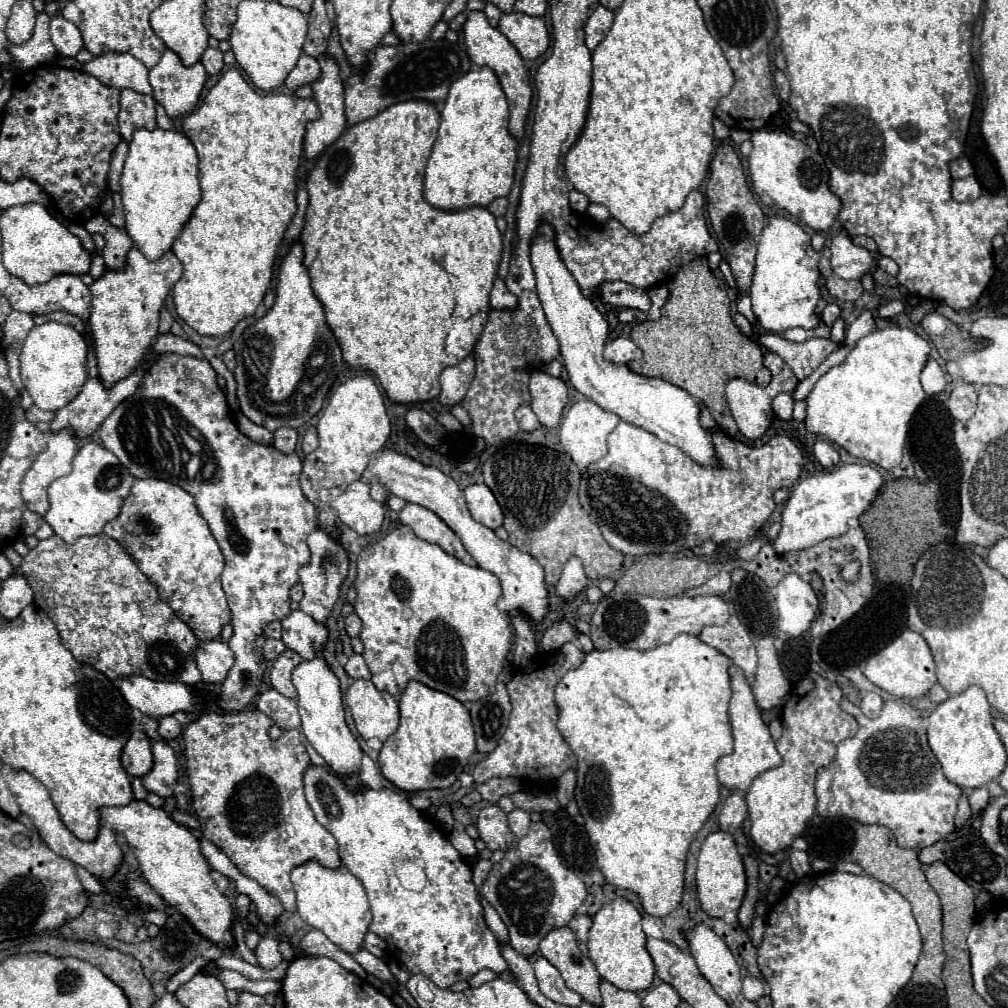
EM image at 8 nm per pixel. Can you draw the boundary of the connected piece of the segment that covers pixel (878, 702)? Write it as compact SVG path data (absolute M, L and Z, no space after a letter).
M864 693L862 703L860 703L860 709L862 709L862 713L864 713L866 717L874 719L874 717L880 715L882 705L884 705L884 701L882 701L880 695L876 695L876 693Z

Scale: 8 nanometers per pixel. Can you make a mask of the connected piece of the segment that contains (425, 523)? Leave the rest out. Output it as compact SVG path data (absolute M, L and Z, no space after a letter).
M408 503L402 511L400 511L400 521L408 527L412 527L412 531L428 541L428 543L436 543L440 545L446 553L450 553L452 557L460 559L466 565L476 565L476 561L470 557L470 553L464 549L464 545L460 543L460 539L456 537L456 533L430 509L422 507L422 505L414 505Z

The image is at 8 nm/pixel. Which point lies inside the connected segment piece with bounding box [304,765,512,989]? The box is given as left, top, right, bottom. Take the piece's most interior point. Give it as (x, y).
(425, 906)

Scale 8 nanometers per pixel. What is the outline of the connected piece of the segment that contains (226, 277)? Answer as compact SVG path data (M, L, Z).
M236 69L226 71L204 101L184 117L184 135L192 141L200 159L202 201L172 245L174 255L184 267L172 292L176 313L200 335L222 337L230 333L238 321L254 315L262 303L272 281L276 251L296 213L296 169L304 151L306 125L318 117L320 111L312 99L260 93Z

